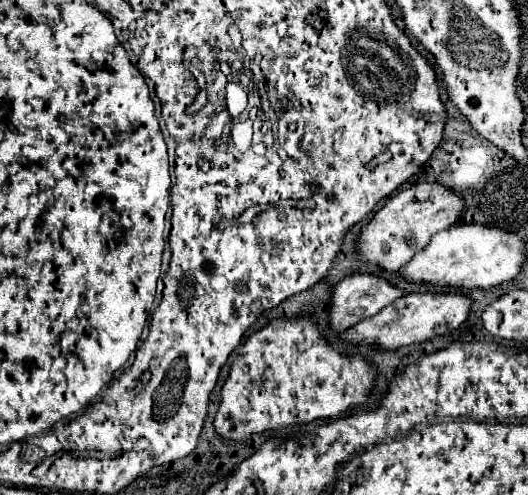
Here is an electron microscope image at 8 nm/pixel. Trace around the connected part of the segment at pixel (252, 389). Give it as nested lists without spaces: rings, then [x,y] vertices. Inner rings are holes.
[[[312,317],[302,319],[274,319],[258,333],[252,333],[230,367],[230,375],[222,387],[222,403],[214,419],[216,431],[226,439],[246,441],[252,433],[276,431],[280,427],[310,423],[314,419],[340,417],[352,405],[362,405],[372,391],[376,373],[358,357],[344,357],[334,351],[320,335]]]

